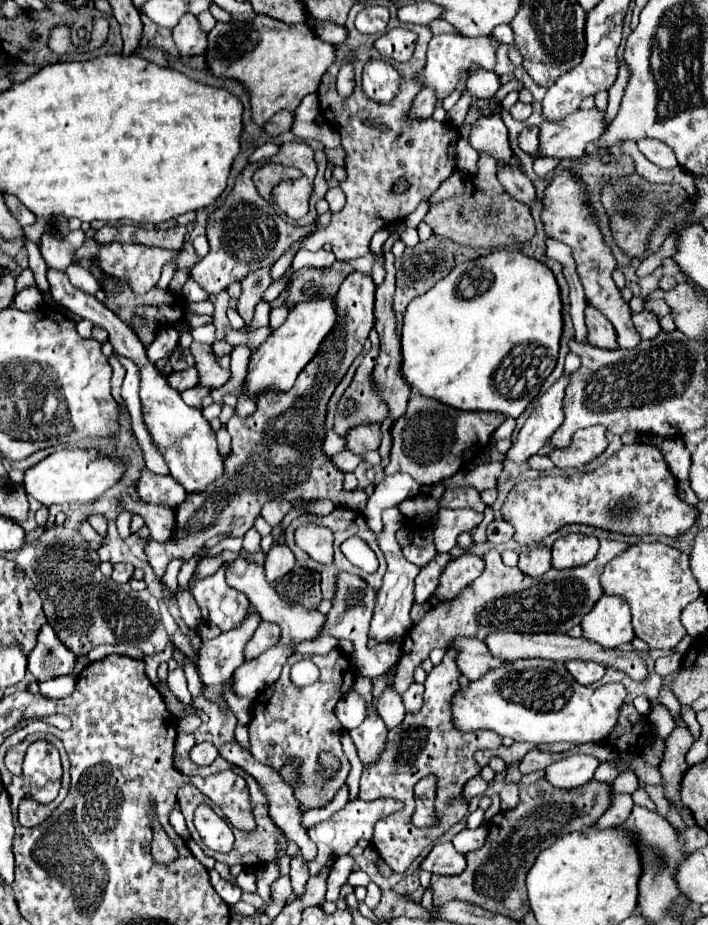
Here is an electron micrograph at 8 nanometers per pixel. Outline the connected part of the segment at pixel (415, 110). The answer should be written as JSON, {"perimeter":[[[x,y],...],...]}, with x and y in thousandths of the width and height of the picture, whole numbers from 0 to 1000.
{"perimeter":[[[596,96],[585,111],[582,111],[582,124],[585,126],[607,126],[613,116],[616,116],[616,101],[610,101],[610,96]]]}

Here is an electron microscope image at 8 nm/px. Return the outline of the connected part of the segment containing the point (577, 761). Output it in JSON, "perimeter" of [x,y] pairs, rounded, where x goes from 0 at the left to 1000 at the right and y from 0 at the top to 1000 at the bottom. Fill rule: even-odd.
{"perimeter":[[[808,816],[780,825],[771,831],[771,842],[788,853],[808,853],[831,846],[839,840],[847,823],[836,816]]]}

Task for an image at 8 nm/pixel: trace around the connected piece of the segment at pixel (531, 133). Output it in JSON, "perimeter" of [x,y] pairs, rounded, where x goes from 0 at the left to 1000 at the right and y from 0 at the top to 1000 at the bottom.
{"perimeter":[[[740,137],[734,142],[734,159],[749,168],[760,168],[760,155],[763,155],[760,142],[763,142],[760,137]]]}

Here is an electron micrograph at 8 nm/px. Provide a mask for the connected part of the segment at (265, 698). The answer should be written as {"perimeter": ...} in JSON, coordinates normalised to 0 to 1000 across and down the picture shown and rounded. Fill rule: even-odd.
{"perimeter":[[[472,699],[460,708],[441,710],[441,715],[452,723],[452,732],[446,738],[427,745],[411,743],[411,741],[398,743],[398,733],[403,730],[408,731],[412,719],[428,710],[427,707],[414,707],[404,715],[395,734],[387,741],[381,741],[373,749],[364,751],[364,756],[359,758],[359,775],[350,784],[350,795],[353,795],[353,814],[356,818],[362,818],[362,823],[384,831],[395,831],[407,818],[415,818],[418,823],[424,823],[427,827],[424,851],[415,855],[415,859],[429,875],[444,875],[444,872],[458,872],[460,868],[470,865],[480,849],[489,846],[489,840],[494,834],[494,825],[480,805],[483,784],[472,771],[472,764],[480,758],[480,754],[486,754],[486,749],[494,747],[494,741],[500,741],[503,725],[497,723],[494,710],[486,708],[477,699]],[[455,812],[469,814],[480,823],[477,834],[463,844],[458,844],[452,825],[449,825],[449,816]]]}

